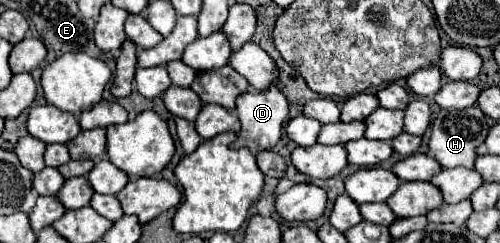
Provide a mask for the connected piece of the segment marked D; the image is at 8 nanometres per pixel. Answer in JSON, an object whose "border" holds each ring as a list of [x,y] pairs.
{"border":[[[270,86],[264,92],[240,94],[236,112],[242,122],[242,144],[252,154],[258,154],[274,148],[282,138],[282,126],[288,120],[288,100],[276,86]]]}

